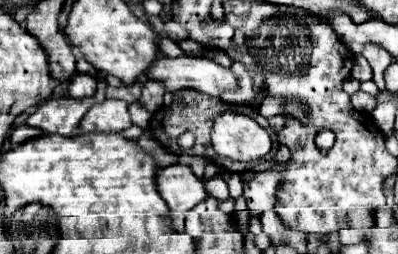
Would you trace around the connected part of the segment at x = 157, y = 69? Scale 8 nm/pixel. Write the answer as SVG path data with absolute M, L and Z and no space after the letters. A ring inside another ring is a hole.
M160 58L146 72L148 78L166 82L170 92L182 88L194 88L198 92L220 96L222 92L238 90L238 78L230 68L222 68L208 58Z

